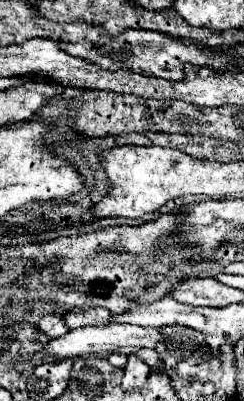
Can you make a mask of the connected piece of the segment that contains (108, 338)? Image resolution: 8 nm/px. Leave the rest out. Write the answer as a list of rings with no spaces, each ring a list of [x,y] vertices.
[[[111,323],[107,327],[85,327],[85,329],[73,329],[67,335],[53,339],[47,343],[47,347],[43,347],[41,353],[33,355],[33,361],[39,363],[53,363],[61,361],[61,359],[75,359],[75,357],[85,357],[85,355],[99,355],[99,353],[113,353],[119,347],[133,347],[133,349],[155,349],[155,345],[161,341],[161,329],[151,329],[151,327],[137,327],[137,325],[129,325],[129,323]]]

